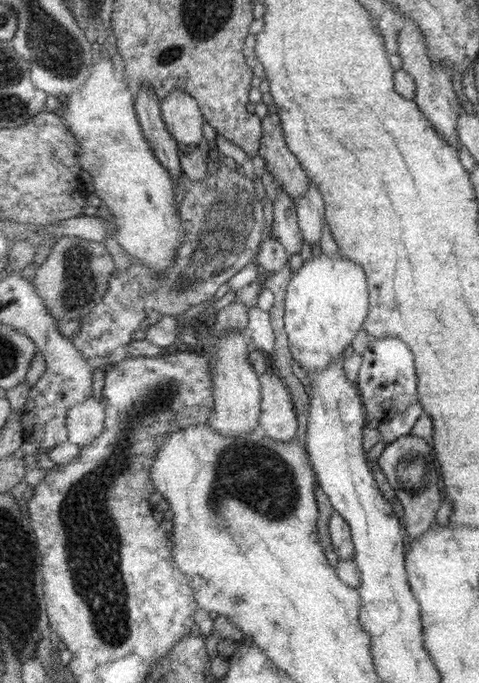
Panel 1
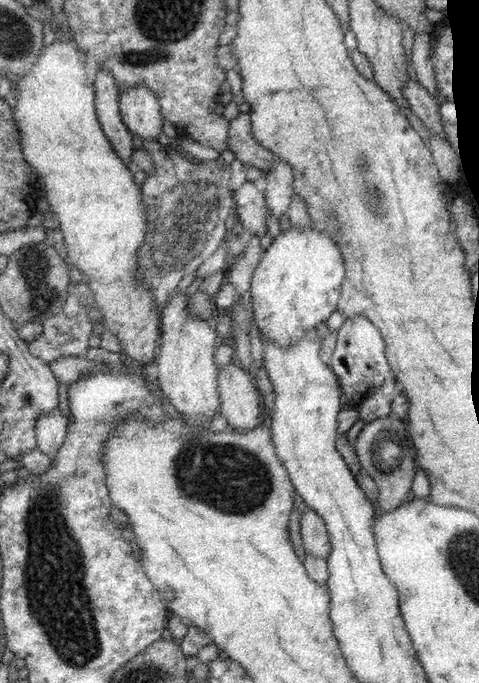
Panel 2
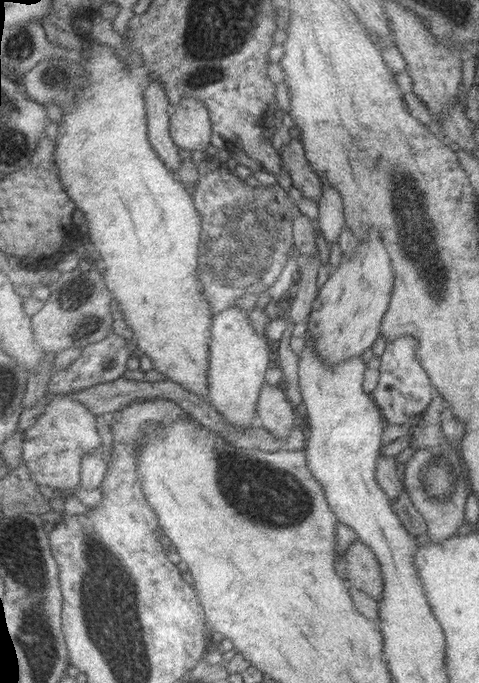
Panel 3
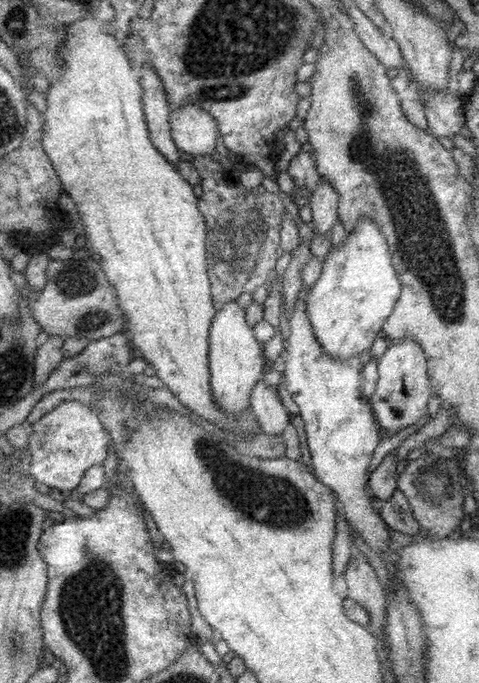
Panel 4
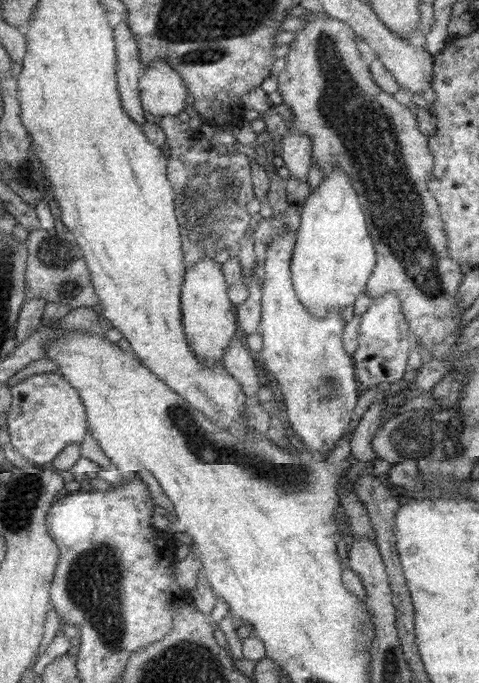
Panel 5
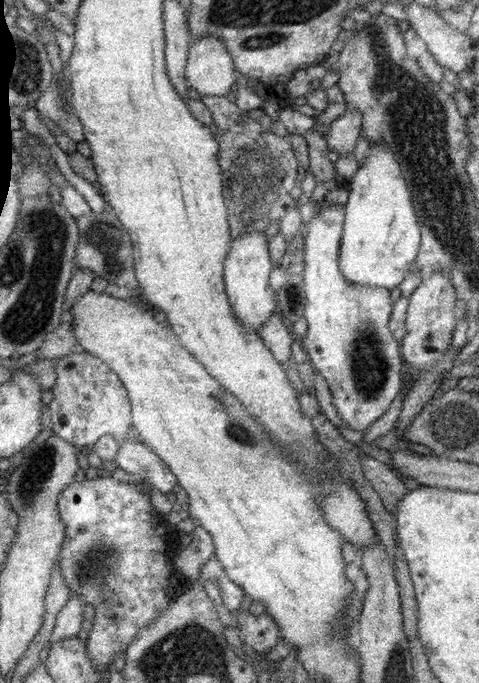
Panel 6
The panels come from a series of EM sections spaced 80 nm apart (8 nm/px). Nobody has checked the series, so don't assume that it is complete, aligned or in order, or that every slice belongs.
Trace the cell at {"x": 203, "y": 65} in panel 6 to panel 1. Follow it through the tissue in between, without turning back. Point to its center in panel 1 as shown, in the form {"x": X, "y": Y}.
{"x": 182, "y": 116}

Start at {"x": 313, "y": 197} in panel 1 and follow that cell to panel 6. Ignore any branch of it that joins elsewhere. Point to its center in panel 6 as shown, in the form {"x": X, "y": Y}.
{"x": 342, "y": 135}

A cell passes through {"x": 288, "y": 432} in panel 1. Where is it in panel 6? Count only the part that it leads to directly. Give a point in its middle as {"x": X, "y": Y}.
{"x": 276, "y": 333}

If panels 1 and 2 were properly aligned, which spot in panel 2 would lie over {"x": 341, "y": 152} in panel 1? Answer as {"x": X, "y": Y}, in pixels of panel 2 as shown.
{"x": 310, "y": 141}

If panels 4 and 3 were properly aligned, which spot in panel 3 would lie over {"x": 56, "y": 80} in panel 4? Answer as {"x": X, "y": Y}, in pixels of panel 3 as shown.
{"x": 61, "y": 95}

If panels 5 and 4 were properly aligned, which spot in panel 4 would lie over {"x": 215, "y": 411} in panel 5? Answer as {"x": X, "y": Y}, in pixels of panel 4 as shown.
{"x": 238, "y": 442}

